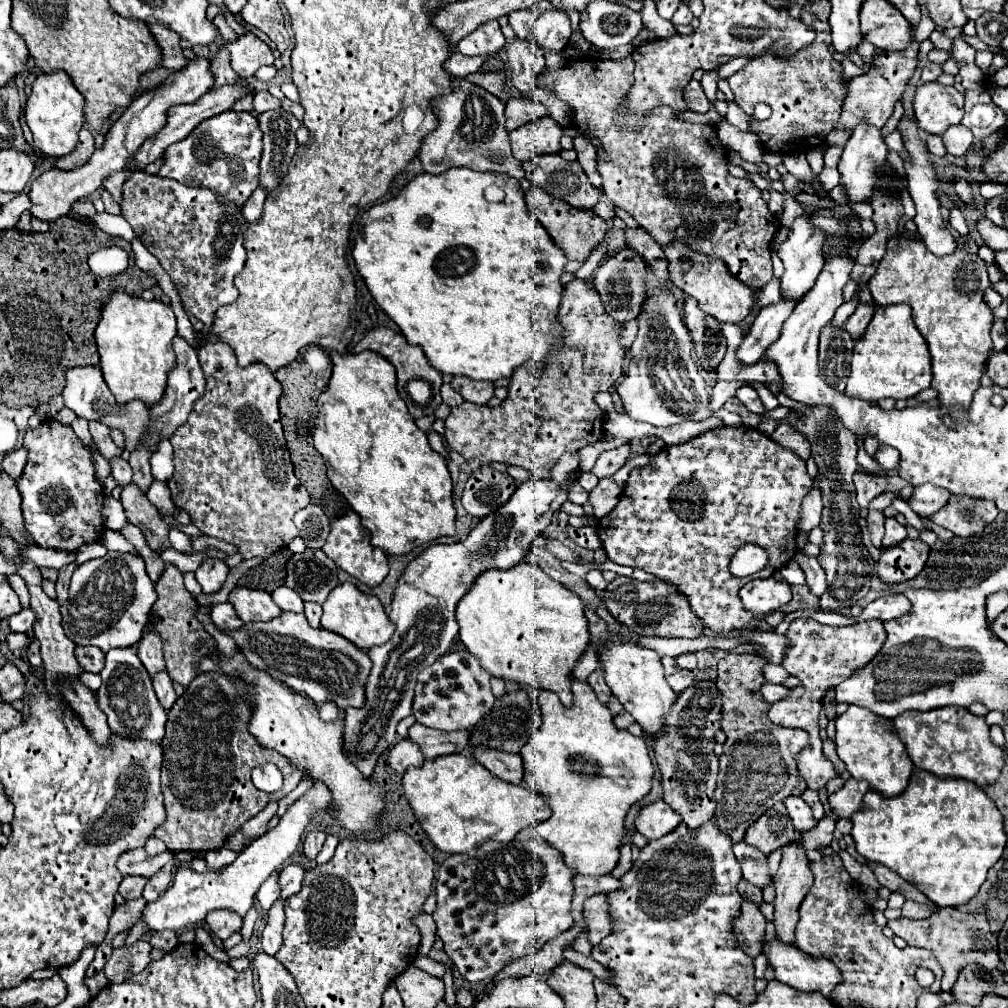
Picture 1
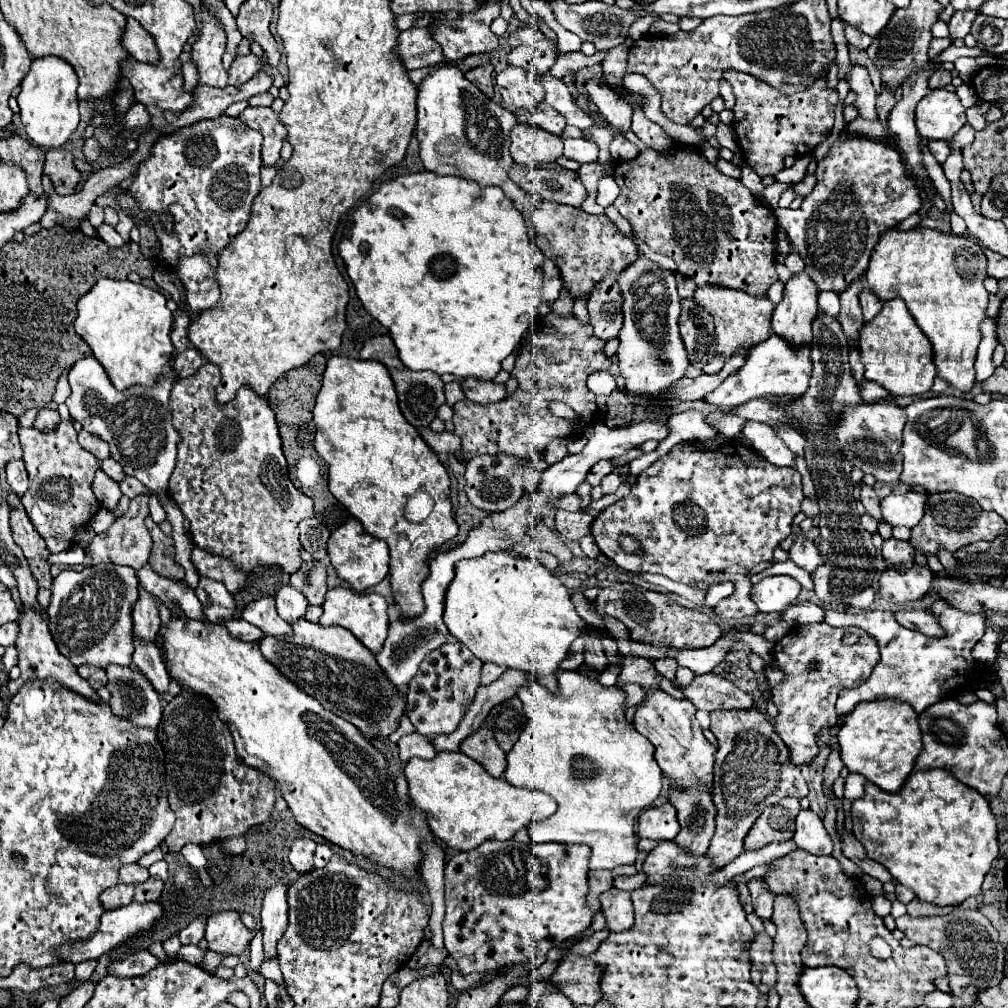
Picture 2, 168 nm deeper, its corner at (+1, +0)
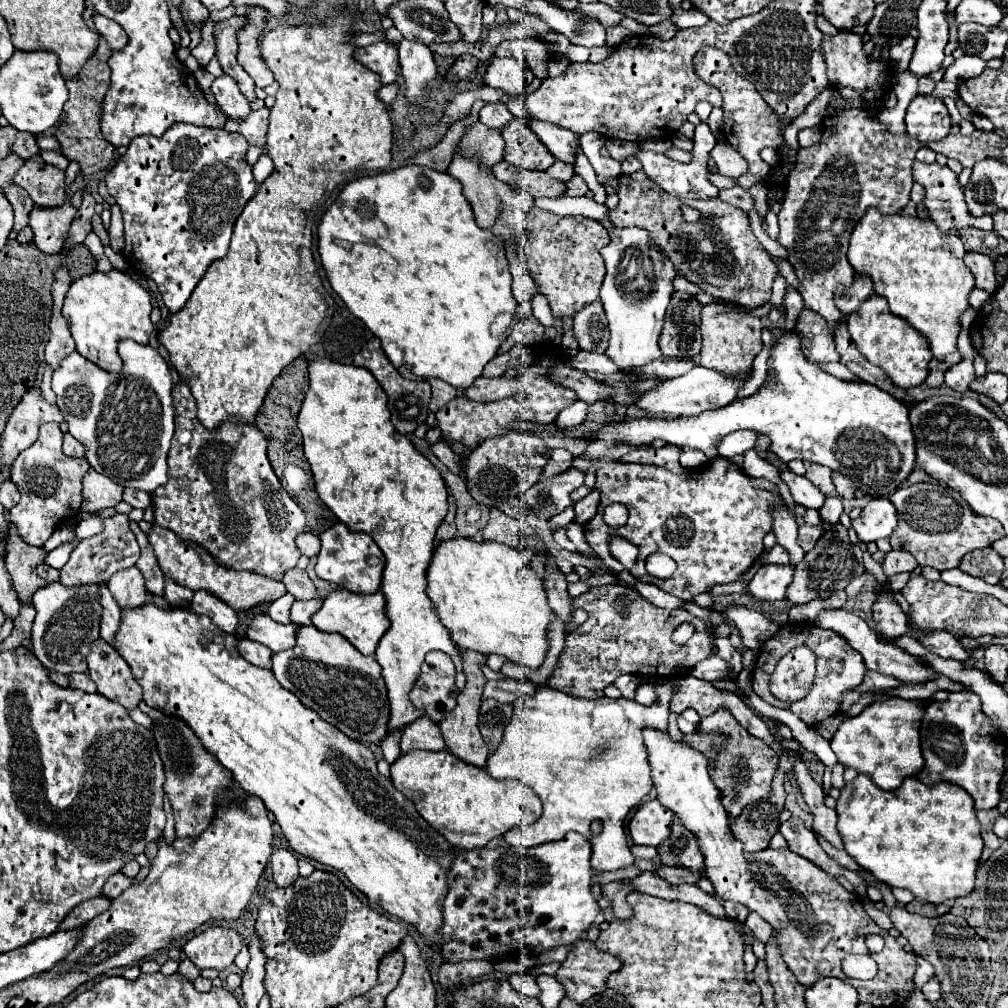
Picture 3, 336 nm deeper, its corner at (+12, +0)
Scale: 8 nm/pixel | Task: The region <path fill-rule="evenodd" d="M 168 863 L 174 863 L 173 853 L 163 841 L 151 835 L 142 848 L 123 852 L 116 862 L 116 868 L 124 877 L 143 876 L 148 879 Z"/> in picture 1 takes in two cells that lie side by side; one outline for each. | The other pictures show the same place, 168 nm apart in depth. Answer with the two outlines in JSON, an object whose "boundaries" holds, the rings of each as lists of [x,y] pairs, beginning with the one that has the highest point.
{"boundaries":[[[[151,835],[150,839],[146,840],[146,843],[143,845],[143,849],[149,856],[155,856],[156,854],[162,854],[168,850],[167,846],[163,841],[159,840],[154,835]]],[[[142,847],[123,852],[116,862],[116,868],[124,877],[128,875],[143,876],[148,879],[168,863],[174,863],[171,851],[166,850],[162,854],[149,856]]]]}

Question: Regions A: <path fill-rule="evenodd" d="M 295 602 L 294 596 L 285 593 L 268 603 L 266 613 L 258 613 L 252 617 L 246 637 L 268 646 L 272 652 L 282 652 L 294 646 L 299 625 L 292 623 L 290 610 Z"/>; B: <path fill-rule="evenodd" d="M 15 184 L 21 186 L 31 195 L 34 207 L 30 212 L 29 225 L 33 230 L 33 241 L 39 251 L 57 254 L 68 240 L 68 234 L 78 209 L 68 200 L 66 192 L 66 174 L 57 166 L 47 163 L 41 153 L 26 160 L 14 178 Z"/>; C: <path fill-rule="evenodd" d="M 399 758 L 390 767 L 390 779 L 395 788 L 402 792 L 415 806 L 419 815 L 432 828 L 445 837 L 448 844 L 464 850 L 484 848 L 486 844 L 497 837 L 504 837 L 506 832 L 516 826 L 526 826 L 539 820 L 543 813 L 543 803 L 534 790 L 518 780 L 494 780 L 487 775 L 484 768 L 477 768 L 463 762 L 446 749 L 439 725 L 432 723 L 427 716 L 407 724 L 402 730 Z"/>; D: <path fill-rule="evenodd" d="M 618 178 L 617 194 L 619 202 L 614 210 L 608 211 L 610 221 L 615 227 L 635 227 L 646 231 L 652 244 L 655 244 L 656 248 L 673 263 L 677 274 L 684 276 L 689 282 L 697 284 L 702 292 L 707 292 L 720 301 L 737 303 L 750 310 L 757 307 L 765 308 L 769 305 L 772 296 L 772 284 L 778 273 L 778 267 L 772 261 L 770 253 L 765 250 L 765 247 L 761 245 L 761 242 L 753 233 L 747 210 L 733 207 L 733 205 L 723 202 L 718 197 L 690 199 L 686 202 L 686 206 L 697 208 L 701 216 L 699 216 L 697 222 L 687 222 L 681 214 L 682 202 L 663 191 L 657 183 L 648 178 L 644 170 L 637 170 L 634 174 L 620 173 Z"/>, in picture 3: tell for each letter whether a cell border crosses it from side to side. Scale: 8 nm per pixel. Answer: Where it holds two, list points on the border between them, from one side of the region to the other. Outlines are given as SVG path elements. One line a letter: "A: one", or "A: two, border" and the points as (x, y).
A: two, border (265, 613), (278, 623), (292, 623)
B: two, border (67, 200), (53, 207), (34, 205)
C: two, border (445, 749), (413, 749), (401, 755)
D: one

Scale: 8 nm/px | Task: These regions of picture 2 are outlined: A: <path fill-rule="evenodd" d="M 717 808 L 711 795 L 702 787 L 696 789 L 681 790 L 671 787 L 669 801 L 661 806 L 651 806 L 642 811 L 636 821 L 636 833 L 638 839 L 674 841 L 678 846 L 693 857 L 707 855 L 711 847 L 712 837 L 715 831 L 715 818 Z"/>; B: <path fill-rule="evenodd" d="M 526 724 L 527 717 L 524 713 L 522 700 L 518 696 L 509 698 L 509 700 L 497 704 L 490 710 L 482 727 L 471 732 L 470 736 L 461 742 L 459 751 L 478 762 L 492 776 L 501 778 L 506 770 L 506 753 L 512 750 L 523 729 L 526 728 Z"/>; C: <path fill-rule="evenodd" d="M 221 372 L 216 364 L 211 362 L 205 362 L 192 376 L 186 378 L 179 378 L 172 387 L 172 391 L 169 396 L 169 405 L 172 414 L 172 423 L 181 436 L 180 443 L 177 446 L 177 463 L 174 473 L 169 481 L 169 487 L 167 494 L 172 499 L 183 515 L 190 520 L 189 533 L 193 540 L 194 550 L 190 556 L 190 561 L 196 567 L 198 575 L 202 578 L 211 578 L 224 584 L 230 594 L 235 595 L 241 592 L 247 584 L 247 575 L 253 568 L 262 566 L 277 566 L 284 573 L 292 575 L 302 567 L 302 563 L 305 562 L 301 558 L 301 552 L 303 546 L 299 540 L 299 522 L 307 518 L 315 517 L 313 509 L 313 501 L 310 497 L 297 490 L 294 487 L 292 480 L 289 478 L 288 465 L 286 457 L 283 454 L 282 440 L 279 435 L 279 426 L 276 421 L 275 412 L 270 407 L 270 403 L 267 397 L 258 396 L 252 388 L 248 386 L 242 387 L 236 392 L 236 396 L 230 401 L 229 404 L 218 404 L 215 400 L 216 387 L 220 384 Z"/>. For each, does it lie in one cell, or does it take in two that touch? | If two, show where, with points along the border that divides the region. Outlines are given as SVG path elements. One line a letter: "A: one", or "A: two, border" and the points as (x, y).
A: two, border (670, 801), (676, 810), (676, 818), (679, 825), (673, 840)
B: two, border (483, 724), (493, 733), (496, 743), (505, 753)
C: two, border (195, 546), (217, 555), (222, 555), (247, 573)

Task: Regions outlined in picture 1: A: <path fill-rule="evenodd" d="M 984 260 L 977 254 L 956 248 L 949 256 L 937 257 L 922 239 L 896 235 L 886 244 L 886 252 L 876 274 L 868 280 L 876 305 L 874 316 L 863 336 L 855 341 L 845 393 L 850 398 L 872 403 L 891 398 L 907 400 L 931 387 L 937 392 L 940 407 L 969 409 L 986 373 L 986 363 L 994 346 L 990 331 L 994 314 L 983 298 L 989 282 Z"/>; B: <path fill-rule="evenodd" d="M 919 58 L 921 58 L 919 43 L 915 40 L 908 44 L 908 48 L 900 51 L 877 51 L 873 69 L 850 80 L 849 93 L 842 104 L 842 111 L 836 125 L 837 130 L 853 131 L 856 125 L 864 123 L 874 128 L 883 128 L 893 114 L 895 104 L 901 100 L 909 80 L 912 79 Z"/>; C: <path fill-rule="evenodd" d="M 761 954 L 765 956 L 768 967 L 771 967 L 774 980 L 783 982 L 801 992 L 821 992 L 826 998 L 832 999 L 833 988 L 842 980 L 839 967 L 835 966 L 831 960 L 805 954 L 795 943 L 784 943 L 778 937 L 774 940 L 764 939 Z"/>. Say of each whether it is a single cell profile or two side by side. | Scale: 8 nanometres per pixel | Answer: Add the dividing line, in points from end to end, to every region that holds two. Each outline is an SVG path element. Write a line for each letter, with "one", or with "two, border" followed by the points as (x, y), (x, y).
A: two, border (876, 305), (905, 302), (911, 308), (914, 326), (926, 341), (930, 356), (930, 386)
B: one
C: one

